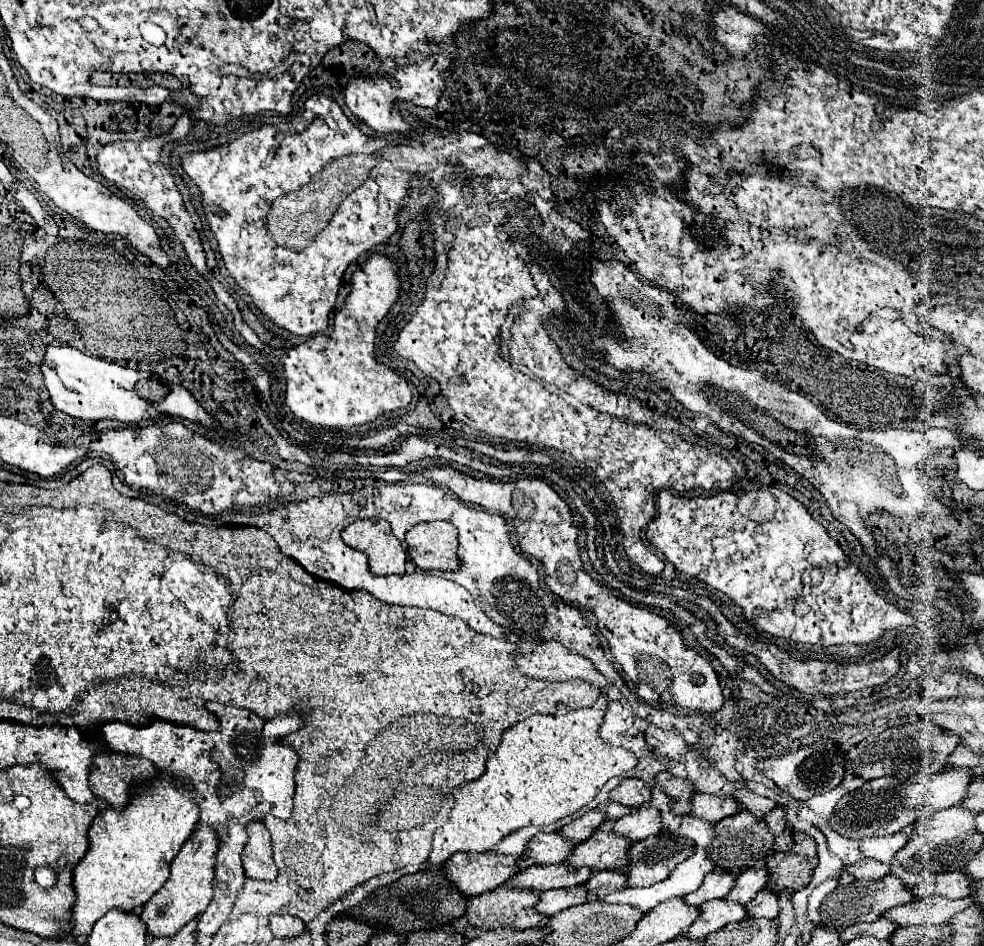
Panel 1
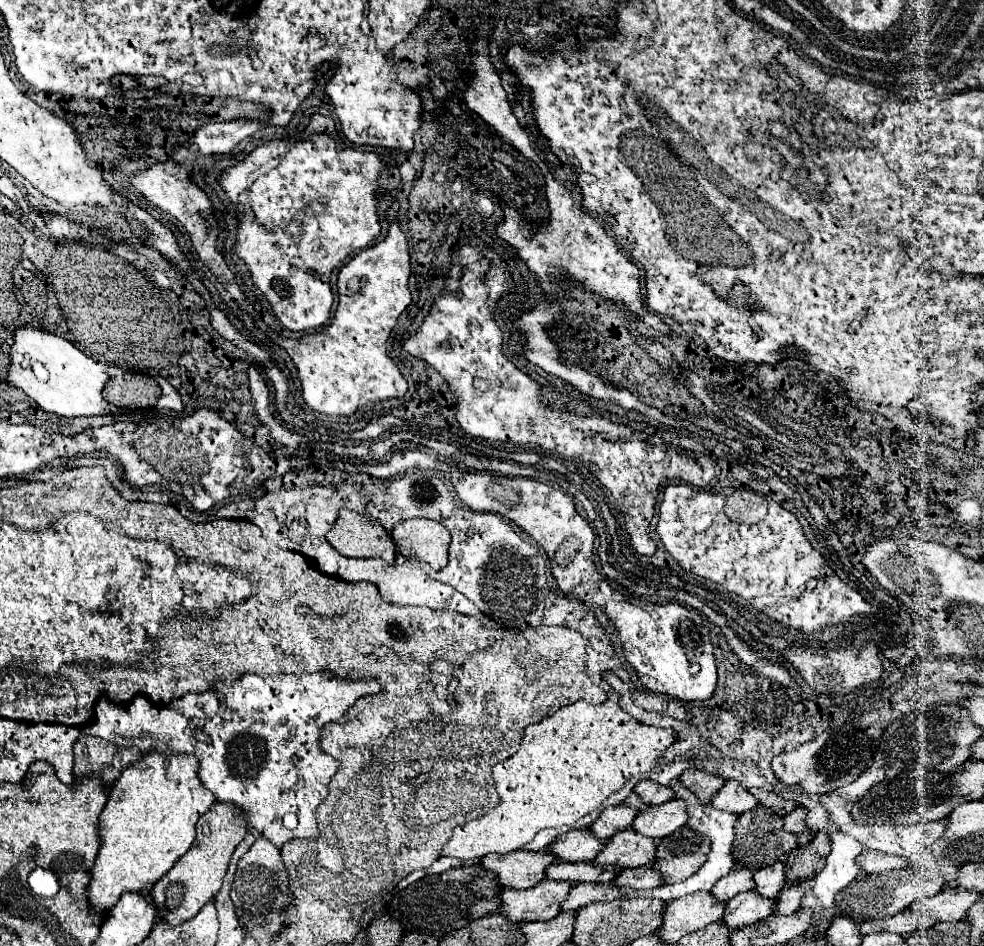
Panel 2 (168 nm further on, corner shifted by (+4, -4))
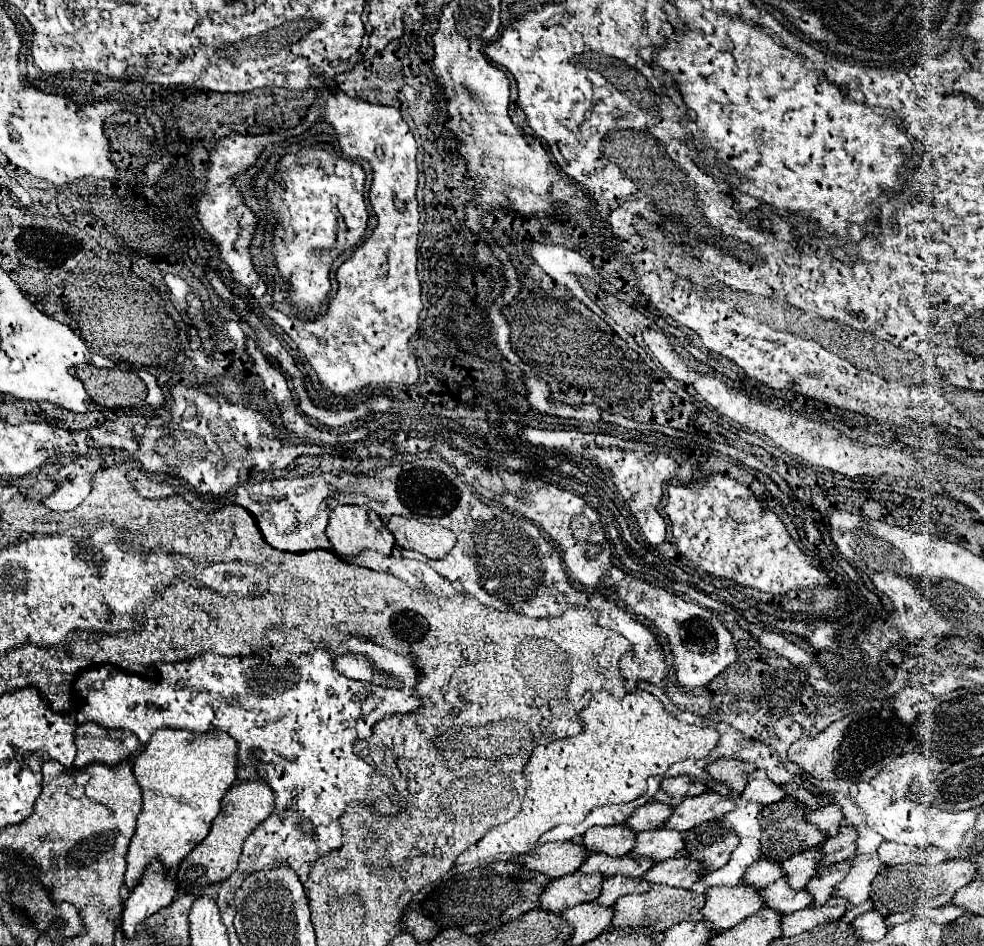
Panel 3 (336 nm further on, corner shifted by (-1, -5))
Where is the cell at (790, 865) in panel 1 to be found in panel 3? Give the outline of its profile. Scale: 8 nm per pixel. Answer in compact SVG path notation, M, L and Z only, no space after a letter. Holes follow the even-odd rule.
M843 825L837 833L837 837L833 839L827 839L823 845L819 845L821 853L823 853L823 859L819 861L821 867L829 867L829 865L835 865L839 861L845 861L845 859L853 859L855 857L855 839L857 839L857 831L849 825Z

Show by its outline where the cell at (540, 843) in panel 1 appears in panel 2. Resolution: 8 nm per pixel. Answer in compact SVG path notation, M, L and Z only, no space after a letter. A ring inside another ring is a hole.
M588 828L584 830L568 830L560 838L556 838L550 846L562 862L592 862L598 852L606 846L604 838L594 836Z

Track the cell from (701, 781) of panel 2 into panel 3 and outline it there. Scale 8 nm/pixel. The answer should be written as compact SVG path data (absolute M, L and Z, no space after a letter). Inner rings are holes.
M717 759L717 761L709 763L705 771L715 781L727 785L733 793L741 793L743 785L747 783L749 773L755 771L755 767L751 763L743 763L743 761L735 761L735 759Z

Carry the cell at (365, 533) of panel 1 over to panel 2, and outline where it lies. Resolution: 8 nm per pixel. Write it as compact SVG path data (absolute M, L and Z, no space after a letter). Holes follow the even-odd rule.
M340 510L332 530L326 534L332 548L346 558L382 558L394 564L396 546L382 524L354 510Z

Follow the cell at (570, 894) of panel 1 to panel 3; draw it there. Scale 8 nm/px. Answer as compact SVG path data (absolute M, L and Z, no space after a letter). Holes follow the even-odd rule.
M615 875L615 877L607 877L601 885L601 893L595 899L595 903L611 907L613 901L617 901L623 895L631 895L631 893L647 893L651 889L651 885L643 879L627 879L623 875Z

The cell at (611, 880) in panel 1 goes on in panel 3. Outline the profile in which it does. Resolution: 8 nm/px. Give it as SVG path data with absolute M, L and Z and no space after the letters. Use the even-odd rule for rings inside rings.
M677 855L673 859L667 859L663 863L655 863L643 879L651 885L669 885L669 887L683 887L689 889L703 873L703 867L699 861L691 861L689 857Z

